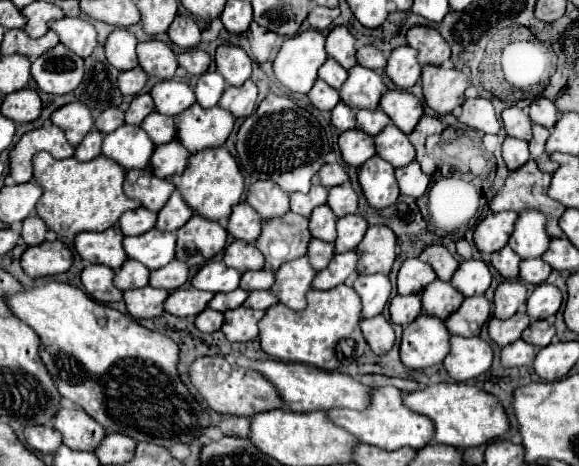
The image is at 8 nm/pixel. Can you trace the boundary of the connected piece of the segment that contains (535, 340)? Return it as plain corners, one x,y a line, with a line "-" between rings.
547,319
543,321
533,321
529,329
525,329
523,339
535,347
547,347
555,337
555,325
549,323

